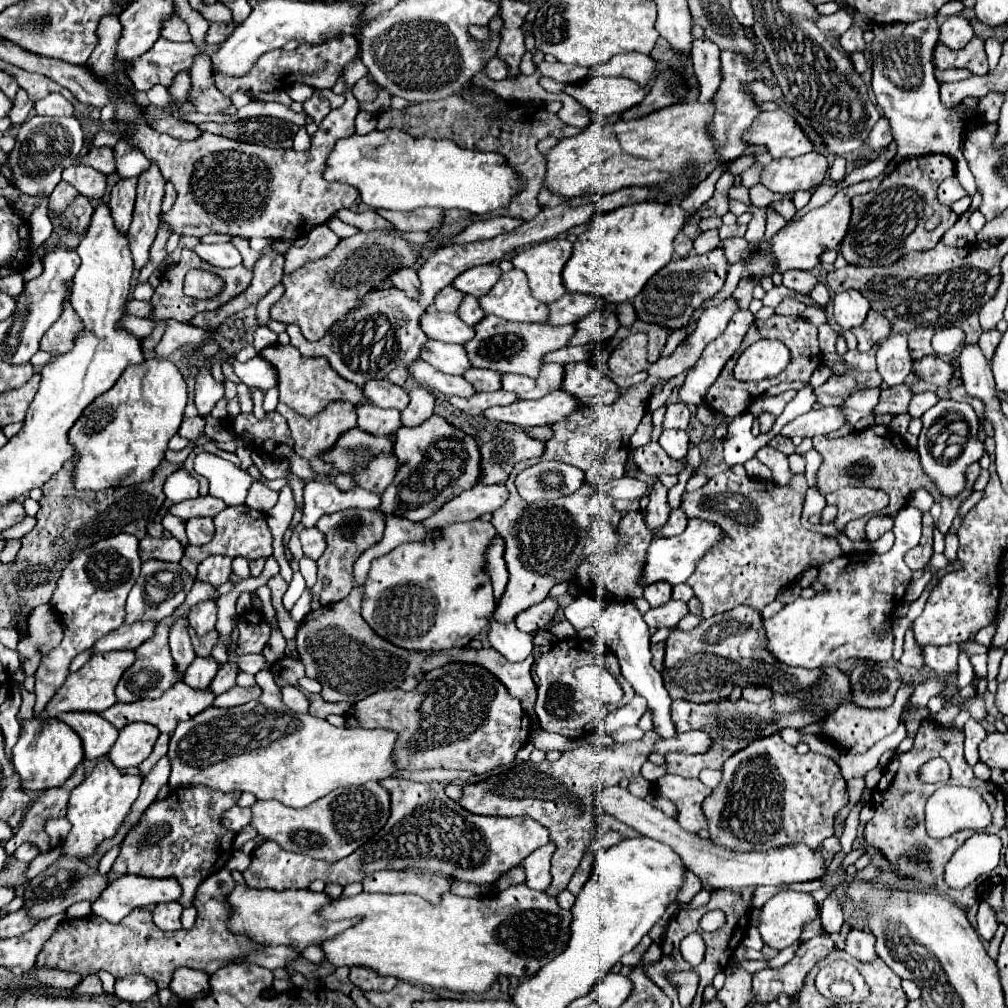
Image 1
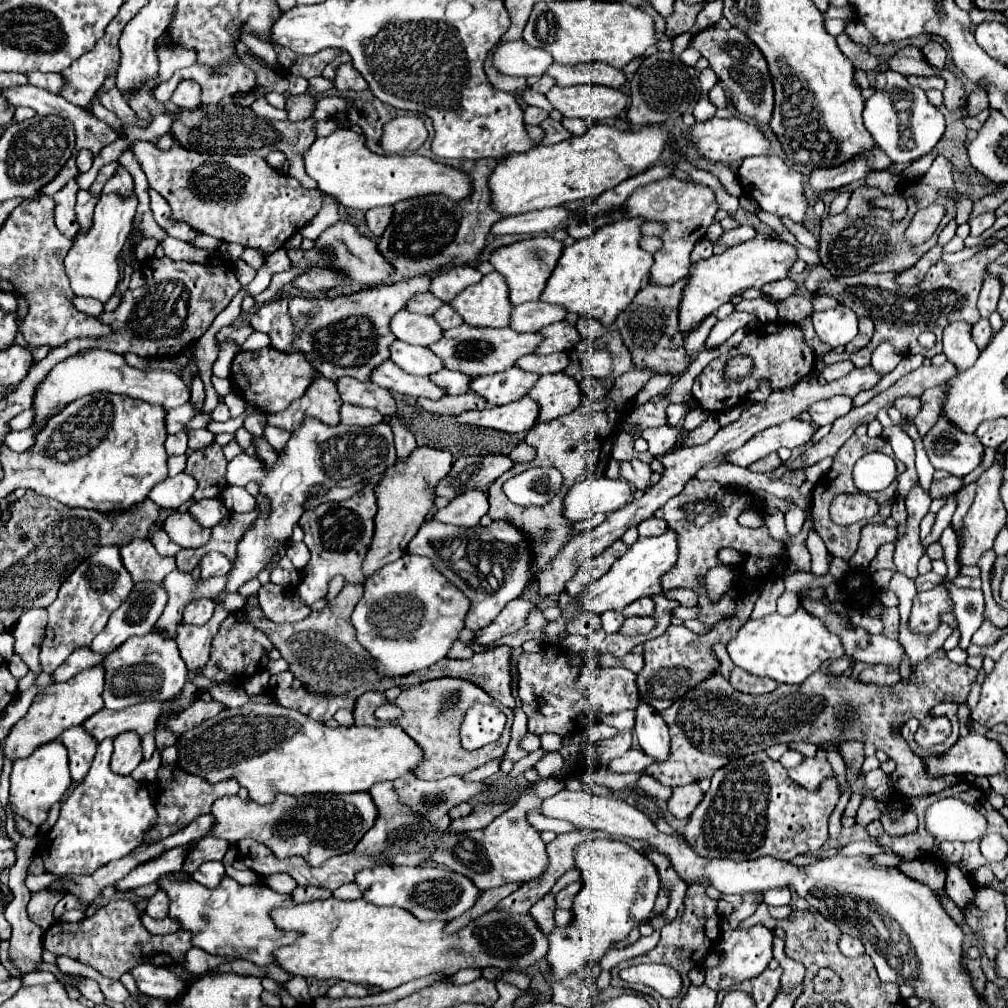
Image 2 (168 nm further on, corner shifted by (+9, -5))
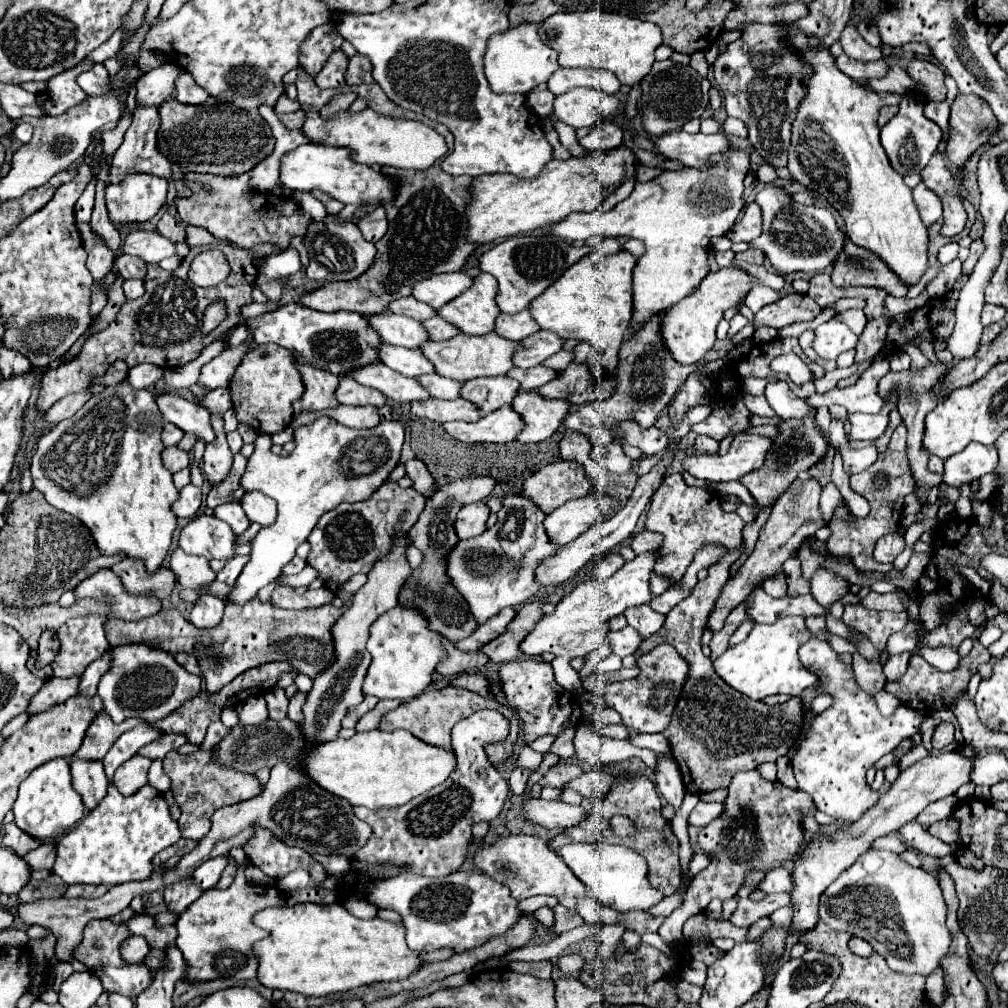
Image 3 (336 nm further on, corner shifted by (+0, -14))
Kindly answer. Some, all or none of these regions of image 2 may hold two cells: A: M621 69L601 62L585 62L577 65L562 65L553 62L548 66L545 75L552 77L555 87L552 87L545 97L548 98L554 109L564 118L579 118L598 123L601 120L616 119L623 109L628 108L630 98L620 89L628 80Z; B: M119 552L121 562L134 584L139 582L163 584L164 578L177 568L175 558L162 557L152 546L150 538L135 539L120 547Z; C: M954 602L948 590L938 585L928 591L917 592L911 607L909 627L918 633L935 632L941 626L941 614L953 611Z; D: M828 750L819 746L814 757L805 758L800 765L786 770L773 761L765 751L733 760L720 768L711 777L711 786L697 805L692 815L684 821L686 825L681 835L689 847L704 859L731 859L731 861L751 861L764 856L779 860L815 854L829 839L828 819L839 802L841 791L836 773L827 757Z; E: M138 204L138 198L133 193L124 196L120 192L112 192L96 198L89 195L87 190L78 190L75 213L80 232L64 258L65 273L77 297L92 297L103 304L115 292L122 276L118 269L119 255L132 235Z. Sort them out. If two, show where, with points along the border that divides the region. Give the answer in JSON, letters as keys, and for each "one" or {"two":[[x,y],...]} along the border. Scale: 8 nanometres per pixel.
{"A":{"two":[[555,86],[588,83],[619,88]]},"B":"one","C":"one","D":{"two":[[787,770],[787,775],[794,782],[813,793],[828,778],[832,777],[835,780]]},"E":{"two":[[98,198],[94,206],[91,227],[86,232],[80,232]]}}

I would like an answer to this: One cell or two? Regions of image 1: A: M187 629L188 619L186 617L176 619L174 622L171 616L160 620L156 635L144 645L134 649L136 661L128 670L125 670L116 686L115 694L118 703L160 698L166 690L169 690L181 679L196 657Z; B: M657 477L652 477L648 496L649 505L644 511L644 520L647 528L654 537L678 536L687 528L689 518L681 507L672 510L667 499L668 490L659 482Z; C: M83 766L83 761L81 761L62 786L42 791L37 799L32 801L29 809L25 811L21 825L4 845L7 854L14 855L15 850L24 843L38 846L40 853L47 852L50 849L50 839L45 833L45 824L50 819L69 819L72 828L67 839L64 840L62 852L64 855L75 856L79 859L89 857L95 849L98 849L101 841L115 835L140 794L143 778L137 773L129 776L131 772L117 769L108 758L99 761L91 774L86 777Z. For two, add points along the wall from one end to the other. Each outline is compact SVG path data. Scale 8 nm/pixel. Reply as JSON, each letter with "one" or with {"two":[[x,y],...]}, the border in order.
{"A":{"two":[[173,622],[169,627],[167,644],[169,656],[173,662],[173,669],[181,675]]},"B":{"two":[[671,509],[666,523],[657,532],[659,535]]},"C":{"two":[[86,777],[69,793],[65,817]]}}

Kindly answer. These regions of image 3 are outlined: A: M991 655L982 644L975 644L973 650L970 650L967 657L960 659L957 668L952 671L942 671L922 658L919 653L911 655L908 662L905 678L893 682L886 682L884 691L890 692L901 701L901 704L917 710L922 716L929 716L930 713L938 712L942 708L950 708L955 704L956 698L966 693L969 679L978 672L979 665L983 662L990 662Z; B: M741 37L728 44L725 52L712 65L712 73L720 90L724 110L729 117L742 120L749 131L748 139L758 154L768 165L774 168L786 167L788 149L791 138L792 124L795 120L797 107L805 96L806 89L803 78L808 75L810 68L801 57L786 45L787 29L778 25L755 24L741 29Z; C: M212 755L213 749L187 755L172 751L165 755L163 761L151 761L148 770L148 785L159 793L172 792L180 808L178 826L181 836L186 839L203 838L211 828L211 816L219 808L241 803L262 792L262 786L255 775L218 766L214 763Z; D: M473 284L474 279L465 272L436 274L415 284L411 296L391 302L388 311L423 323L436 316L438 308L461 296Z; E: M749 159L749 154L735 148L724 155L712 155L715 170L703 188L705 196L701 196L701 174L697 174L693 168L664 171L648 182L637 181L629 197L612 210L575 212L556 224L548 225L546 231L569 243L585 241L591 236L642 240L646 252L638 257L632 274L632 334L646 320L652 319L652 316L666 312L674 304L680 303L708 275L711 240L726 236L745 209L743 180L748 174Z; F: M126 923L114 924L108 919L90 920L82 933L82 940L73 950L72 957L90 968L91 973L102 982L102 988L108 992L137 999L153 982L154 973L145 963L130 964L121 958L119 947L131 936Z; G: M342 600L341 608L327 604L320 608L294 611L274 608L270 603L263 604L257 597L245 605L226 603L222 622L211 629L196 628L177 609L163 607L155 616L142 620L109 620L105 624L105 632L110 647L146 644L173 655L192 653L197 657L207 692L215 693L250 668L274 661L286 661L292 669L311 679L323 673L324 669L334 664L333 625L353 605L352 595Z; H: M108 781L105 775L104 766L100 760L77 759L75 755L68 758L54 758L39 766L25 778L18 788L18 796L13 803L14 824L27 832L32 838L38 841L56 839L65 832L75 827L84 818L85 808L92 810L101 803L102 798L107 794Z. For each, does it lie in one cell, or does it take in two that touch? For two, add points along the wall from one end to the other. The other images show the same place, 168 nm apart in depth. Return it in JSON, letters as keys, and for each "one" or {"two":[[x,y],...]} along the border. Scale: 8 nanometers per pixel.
{"A":"one","B":"one","C":{"two":[[163,761],[162,769],[169,779],[170,790]]},"D":{"two":[[412,294],[424,301],[436,310]]},"E":"one","F":{"two":[[126,965],[105,965],[94,967],[91,970]]},"G":"one","H":{"two":[[68,758],[71,785],[80,795],[82,803],[86,807]]}}

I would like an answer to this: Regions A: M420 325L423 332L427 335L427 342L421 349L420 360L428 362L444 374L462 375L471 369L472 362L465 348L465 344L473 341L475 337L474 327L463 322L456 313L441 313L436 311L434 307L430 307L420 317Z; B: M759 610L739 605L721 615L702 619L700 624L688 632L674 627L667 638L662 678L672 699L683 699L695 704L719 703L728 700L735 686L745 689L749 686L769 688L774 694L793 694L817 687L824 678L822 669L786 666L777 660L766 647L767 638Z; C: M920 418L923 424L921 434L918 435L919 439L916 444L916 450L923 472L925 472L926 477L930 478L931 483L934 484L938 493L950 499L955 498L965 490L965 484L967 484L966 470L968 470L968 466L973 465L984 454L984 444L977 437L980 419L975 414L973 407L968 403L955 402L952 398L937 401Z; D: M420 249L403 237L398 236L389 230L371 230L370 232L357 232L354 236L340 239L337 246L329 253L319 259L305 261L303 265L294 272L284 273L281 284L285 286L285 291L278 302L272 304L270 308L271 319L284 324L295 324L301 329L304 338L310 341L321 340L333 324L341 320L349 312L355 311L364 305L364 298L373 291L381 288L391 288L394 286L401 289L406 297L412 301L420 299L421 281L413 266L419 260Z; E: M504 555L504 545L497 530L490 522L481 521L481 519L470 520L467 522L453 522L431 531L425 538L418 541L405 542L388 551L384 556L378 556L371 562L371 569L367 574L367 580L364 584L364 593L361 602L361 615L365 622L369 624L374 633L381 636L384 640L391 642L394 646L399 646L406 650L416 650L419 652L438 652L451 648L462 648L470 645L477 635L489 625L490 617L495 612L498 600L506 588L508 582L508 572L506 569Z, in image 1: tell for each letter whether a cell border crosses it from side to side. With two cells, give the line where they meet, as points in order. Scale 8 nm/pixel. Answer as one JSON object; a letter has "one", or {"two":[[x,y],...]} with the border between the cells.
{"A":{"two":[[428,339],[446,341],[464,345]]},"B":"one","C":"one","D":{"two":[[412,269],[404,268],[397,271],[390,278],[393,283]]},"E":{"two":[[496,534],[488,546],[485,556],[493,595],[497,601]]}}

